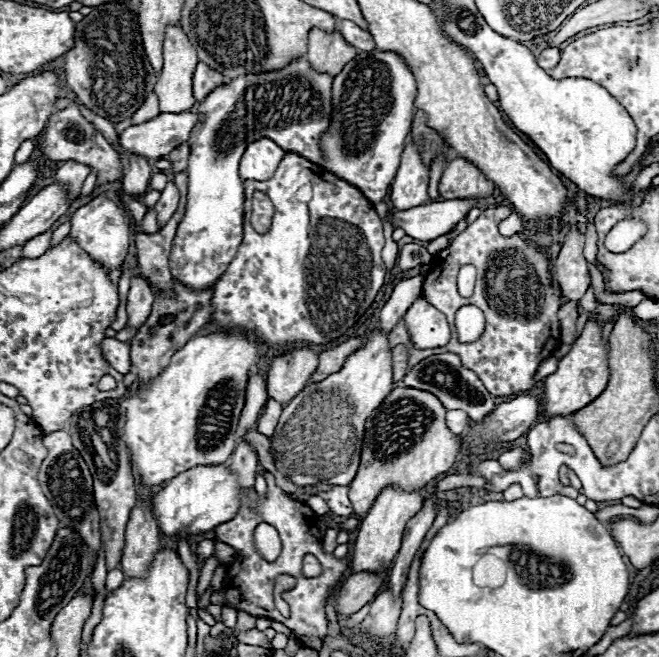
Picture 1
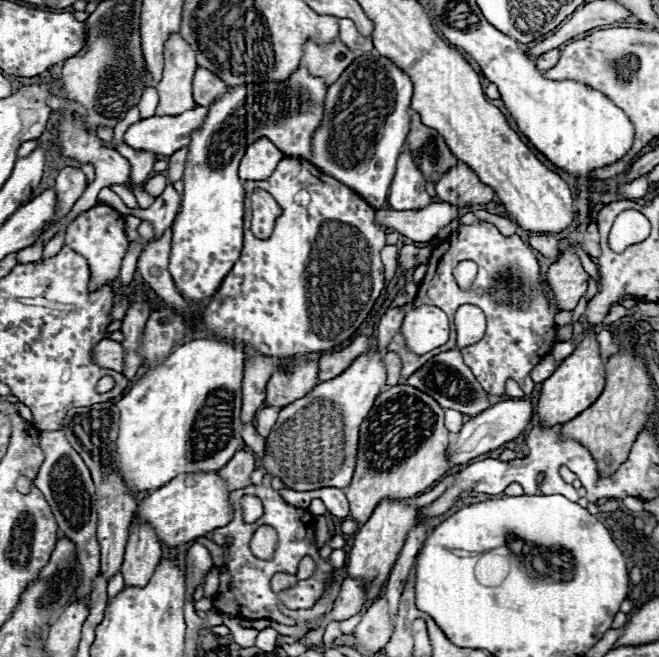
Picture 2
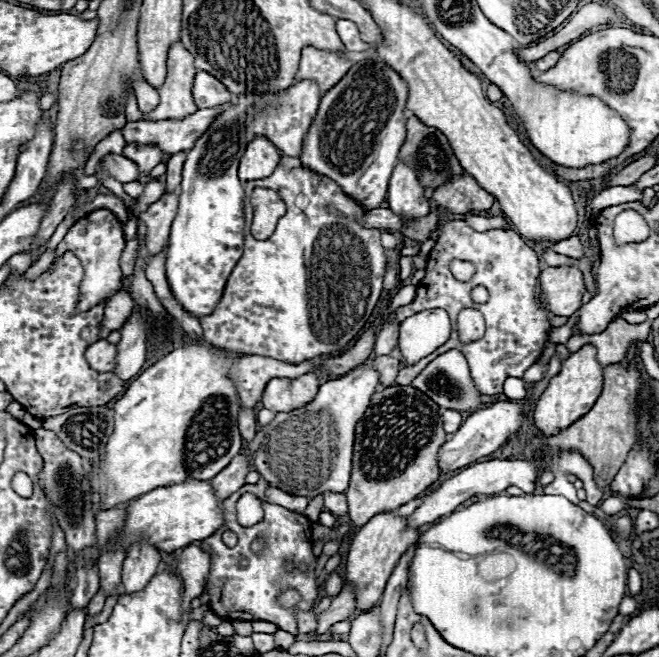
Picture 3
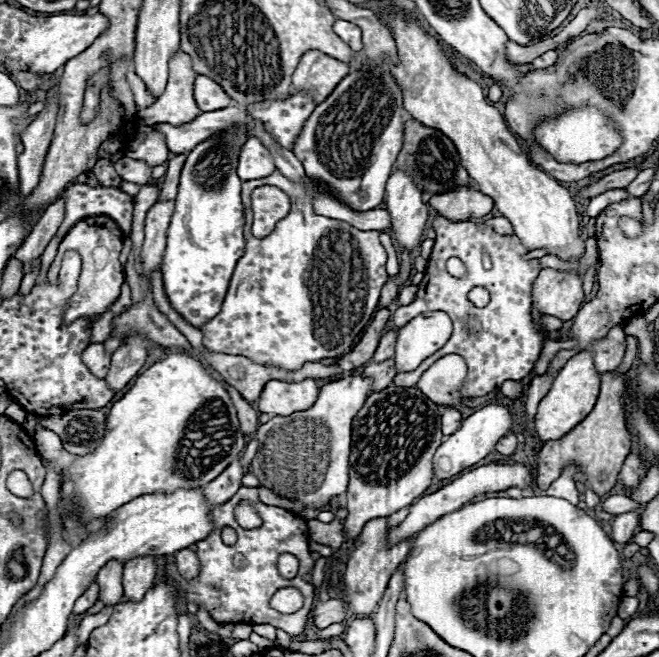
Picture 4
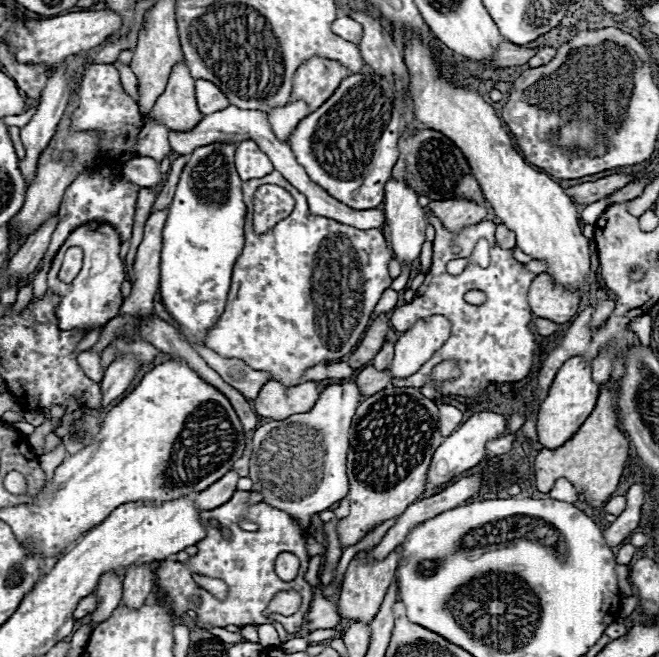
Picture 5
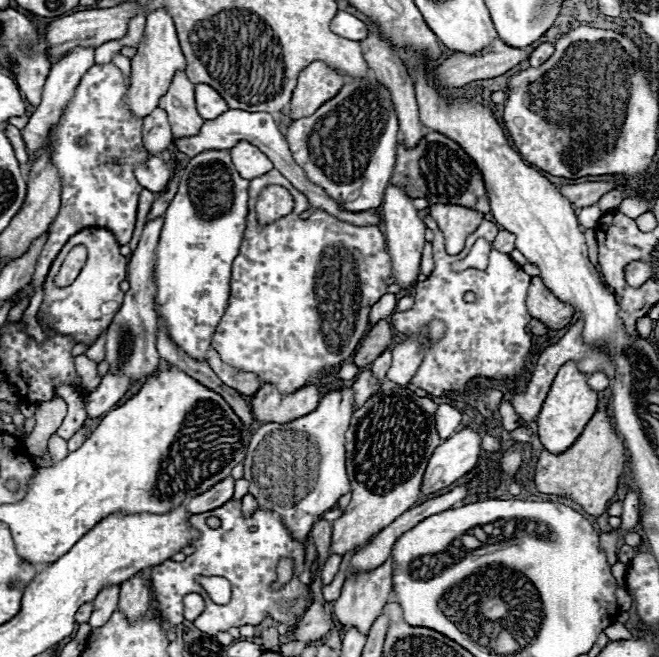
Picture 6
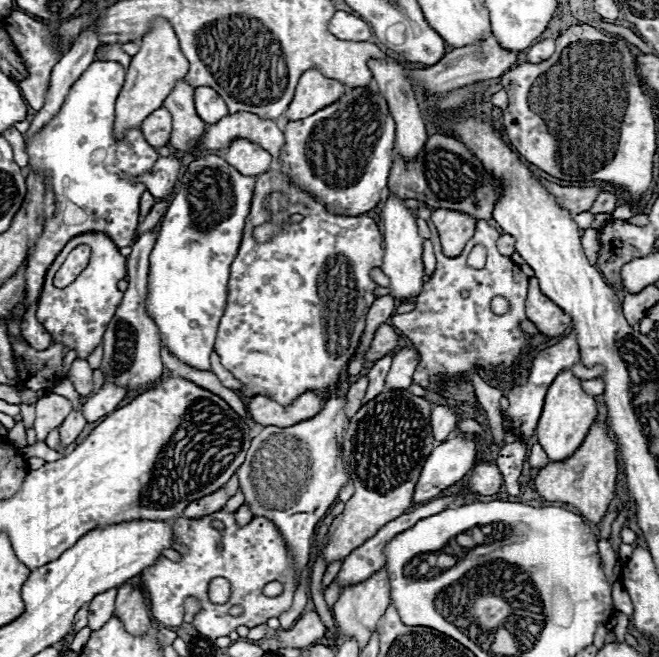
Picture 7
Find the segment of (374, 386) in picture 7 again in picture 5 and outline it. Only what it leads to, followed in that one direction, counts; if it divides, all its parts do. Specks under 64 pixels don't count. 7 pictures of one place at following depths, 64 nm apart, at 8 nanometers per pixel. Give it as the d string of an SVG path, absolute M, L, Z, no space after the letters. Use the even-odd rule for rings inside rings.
M384 342L382 350L376 354L376 358L370 362L376 370L386 370L392 362L392 354L394 354L394 344L392 342Z

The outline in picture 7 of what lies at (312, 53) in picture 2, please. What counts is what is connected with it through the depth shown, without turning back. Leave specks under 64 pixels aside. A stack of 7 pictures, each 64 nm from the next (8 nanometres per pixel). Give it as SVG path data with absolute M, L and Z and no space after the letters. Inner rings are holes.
M306 70L298 82L294 100L286 110L286 120L302 120L318 110L338 102L346 88L340 82L324 78L318 70Z

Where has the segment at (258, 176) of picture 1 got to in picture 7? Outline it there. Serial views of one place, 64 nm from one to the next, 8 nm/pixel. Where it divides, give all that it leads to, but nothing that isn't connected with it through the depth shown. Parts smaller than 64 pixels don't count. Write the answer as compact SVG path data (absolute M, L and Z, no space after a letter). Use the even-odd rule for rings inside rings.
M246 138L232 140L224 158L244 176L258 176L272 168L272 156L260 144L254 144Z

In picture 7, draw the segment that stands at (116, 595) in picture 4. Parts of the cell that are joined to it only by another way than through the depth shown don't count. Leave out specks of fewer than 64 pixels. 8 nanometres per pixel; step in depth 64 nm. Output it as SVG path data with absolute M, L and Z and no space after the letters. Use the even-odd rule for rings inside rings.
M116 588L98 594L98 596L90 602L88 626L90 626L92 630L100 630L100 628L114 616L114 600L116 600Z

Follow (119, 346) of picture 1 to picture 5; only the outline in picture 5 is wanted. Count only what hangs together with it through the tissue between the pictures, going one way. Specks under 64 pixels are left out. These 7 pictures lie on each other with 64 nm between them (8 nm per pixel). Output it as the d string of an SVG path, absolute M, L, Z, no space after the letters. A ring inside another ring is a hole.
M80 352L78 354L78 364L84 370L84 374L92 380L92 382L100 382L104 376L104 370L100 366L100 356L94 352Z

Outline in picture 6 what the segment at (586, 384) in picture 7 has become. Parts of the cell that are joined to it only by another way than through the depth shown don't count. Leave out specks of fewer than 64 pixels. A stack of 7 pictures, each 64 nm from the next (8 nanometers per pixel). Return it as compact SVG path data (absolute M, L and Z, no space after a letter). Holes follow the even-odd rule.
M596 372L596 374L592 374L592 376L588 378L588 386L590 386L594 392L602 392L602 390L606 390L606 386L608 386L608 378L606 378L606 374L604 374L604 372Z

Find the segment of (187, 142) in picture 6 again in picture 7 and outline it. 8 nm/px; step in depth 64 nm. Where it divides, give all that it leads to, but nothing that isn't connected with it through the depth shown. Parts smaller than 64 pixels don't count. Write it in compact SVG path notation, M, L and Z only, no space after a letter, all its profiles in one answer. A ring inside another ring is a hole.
M228 114L220 122L206 126L204 136L190 154L198 150L224 150L236 138L248 138L260 144L272 154L272 158L276 158L280 146L284 146L284 134L278 130L274 120L262 120L254 114Z

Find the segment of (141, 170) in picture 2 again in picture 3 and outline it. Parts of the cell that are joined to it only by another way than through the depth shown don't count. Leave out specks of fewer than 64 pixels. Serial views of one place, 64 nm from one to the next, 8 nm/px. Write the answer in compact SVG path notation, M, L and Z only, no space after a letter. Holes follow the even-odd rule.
M126 144L122 154L126 158L134 160L144 174L148 174L156 164L160 164L164 160L164 152L156 144L144 144L144 146L140 146L140 144Z

